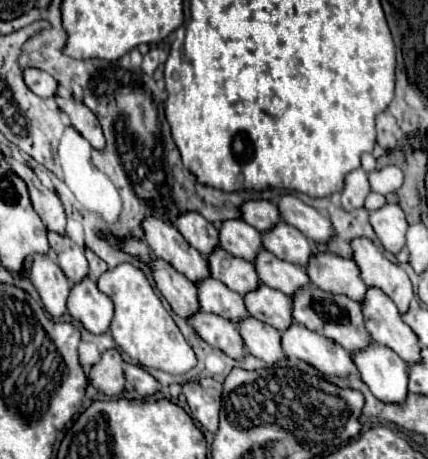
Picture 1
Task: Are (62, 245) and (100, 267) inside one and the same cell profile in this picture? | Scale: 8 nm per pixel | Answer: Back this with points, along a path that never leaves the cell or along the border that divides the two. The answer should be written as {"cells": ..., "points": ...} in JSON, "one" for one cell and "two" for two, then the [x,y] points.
{"cells":"two","points":[[85,249],[85,257],[88,261],[89,266],[89,275]]}

